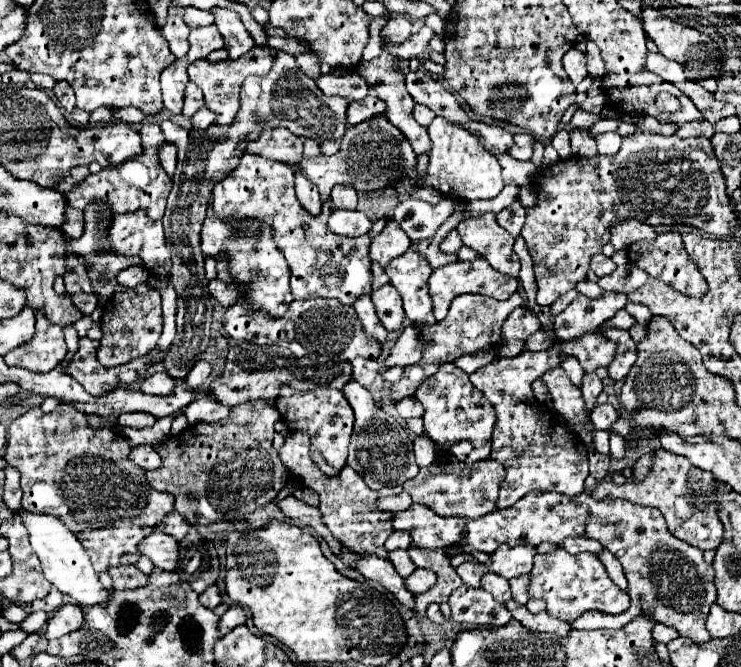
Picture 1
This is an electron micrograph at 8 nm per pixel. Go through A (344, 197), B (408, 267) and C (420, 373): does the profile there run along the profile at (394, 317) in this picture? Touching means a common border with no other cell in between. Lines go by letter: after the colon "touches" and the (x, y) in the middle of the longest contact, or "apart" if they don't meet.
A: apart
B: touches (401, 300)
C: apart

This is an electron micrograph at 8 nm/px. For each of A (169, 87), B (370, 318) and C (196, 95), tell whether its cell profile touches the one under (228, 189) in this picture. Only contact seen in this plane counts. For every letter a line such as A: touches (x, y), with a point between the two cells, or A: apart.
A: apart
B: touches (358, 297)
C: apart

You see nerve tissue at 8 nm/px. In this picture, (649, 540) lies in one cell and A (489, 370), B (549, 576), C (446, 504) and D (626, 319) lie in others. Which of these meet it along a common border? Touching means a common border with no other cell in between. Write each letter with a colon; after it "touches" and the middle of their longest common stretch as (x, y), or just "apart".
A: touches (540, 490)
B: touches (605, 612)
C: touches (451, 515)
D: apart

